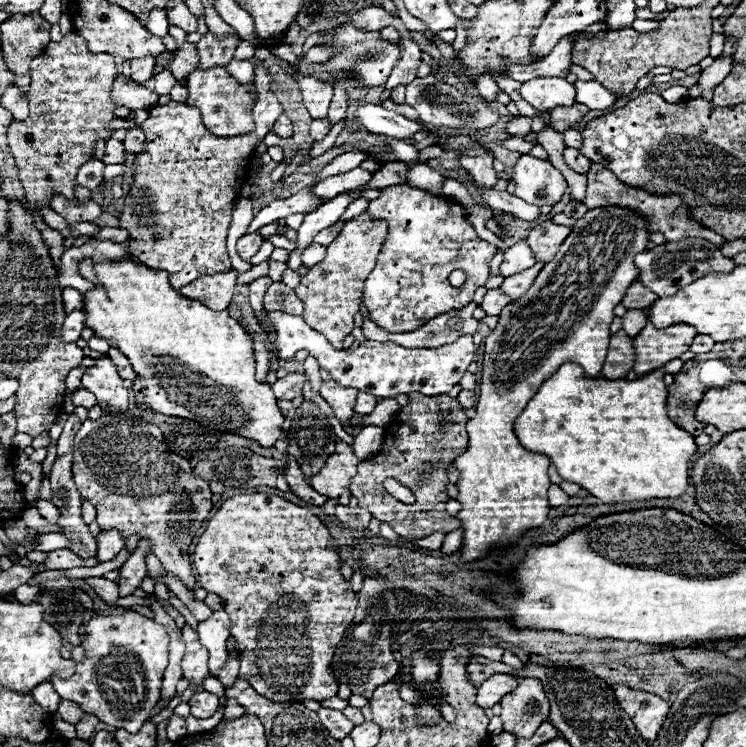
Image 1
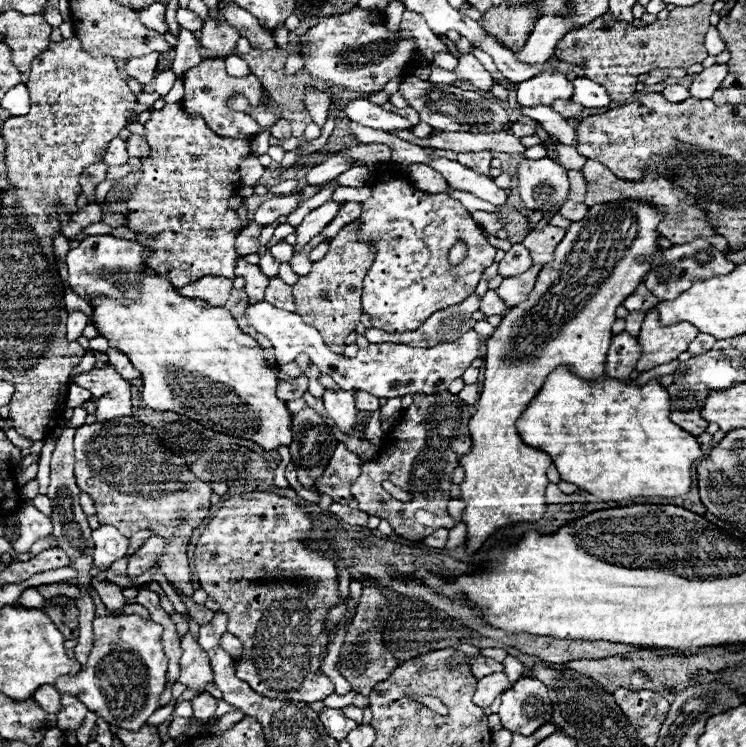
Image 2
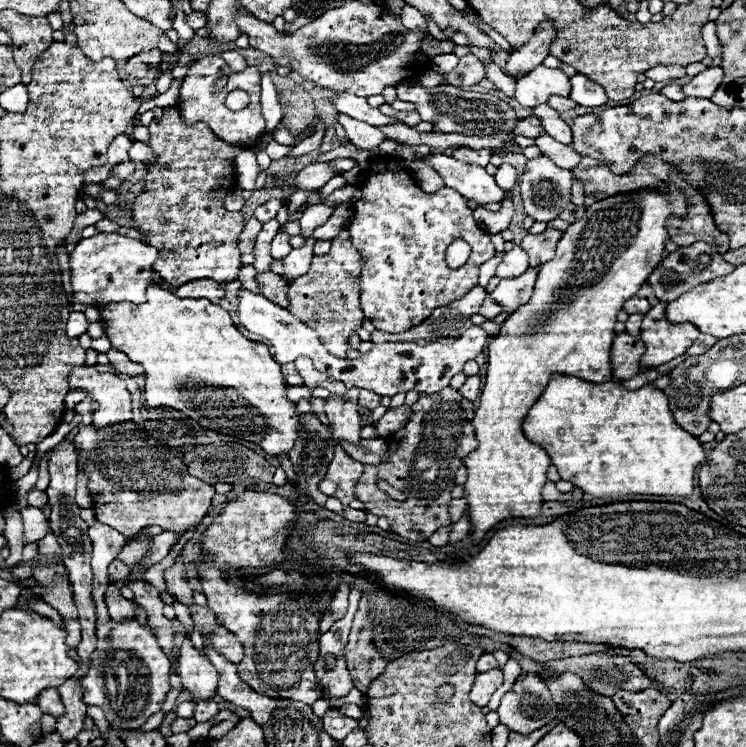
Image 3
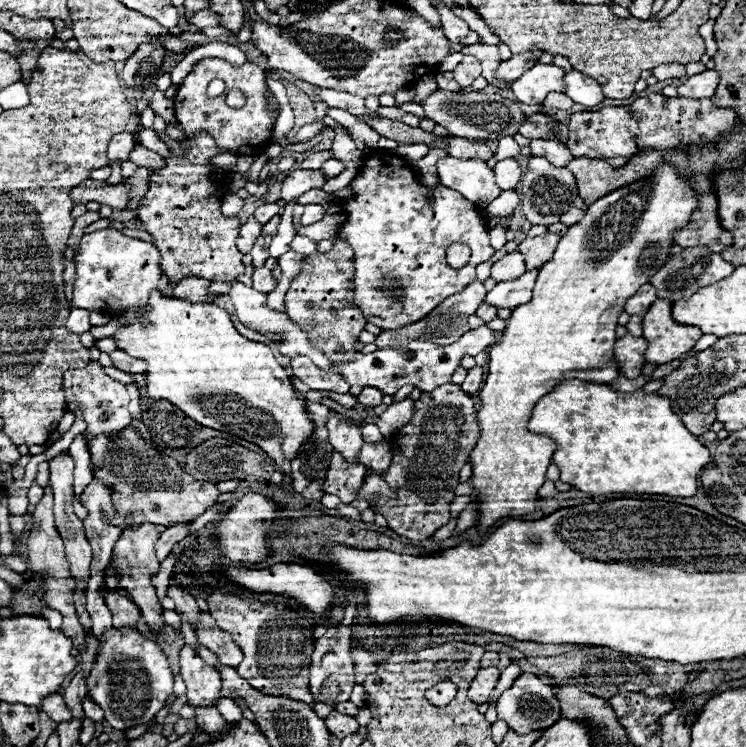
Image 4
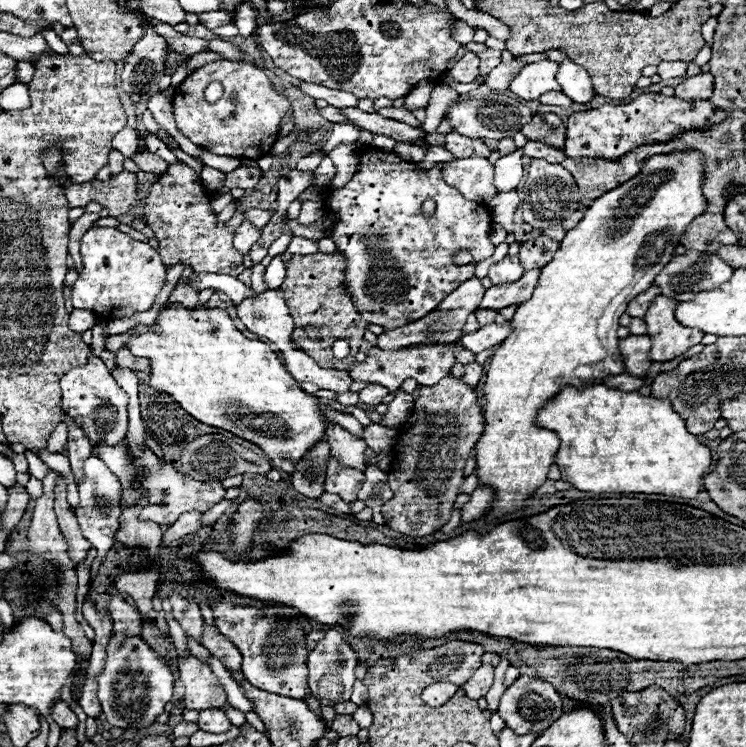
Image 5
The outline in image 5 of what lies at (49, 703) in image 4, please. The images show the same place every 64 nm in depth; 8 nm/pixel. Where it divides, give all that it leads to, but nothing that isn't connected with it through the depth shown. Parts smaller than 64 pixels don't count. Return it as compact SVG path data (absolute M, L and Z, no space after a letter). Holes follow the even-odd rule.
M58 700L58 702L54 704L52 718L60 724L60 728L70 728L70 730L76 730L76 726L78 726L78 716L70 710L70 706L68 706L64 700Z

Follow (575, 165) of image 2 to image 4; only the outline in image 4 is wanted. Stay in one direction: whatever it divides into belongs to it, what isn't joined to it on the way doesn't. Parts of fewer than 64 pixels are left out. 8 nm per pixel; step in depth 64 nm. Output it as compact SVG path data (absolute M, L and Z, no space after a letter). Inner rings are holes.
M532 140L530 152L532 156L542 156L550 160L554 166L564 166L566 162L570 162L570 158L574 158L562 142L554 142L554 140Z

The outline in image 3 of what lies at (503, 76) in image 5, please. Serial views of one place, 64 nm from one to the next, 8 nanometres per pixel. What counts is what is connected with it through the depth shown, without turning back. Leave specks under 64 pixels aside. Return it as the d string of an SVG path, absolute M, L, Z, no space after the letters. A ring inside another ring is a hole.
M546 22L538 28L534 38L526 46L522 46L510 54L504 72L508 76L516 76L516 74L526 74L526 72L534 70L534 66L542 64L542 60L548 56L550 40L554 40L554 26L548 26L548 22Z

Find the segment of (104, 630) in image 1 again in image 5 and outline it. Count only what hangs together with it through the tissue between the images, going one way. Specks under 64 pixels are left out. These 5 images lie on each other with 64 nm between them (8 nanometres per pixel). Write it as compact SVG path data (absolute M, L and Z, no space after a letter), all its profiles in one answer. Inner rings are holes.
M112 634L108 644L108 662L98 676L98 700L102 712L112 726L118 728L148 728L172 698L172 672L162 658L138 636Z

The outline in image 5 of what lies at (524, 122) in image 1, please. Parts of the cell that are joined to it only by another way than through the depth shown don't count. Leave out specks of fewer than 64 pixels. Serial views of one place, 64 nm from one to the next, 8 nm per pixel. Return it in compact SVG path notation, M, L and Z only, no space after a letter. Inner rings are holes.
M548 112L546 118L542 114L536 114L532 118L532 122L528 122L522 128L522 134L530 140L542 140L554 148L564 148L566 142L566 124L562 122L562 118L558 114Z

